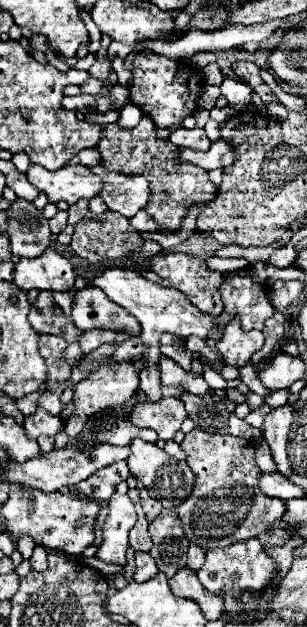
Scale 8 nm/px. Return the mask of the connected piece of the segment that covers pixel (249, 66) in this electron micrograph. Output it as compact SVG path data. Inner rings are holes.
M235 61L233 63L233 73L237 75L239 81L247 83L263 99L263 103L267 105L269 115L273 115L277 119L285 119L287 117L285 107L279 103L279 99L273 95L273 91L263 83L263 79L259 75L259 67L255 63L251 63L251 61ZM277 107L283 107L283 109L277 109Z

